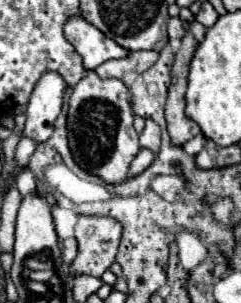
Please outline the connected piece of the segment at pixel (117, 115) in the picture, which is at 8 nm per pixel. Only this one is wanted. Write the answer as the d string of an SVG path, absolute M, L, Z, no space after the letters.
M95 72L83 76L69 98L67 132L73 160L79 168L99 176L107 184L121 184L127 178L131 160L141 150L133 128L133 110L129 104L129 88L117 78L99 78Z

